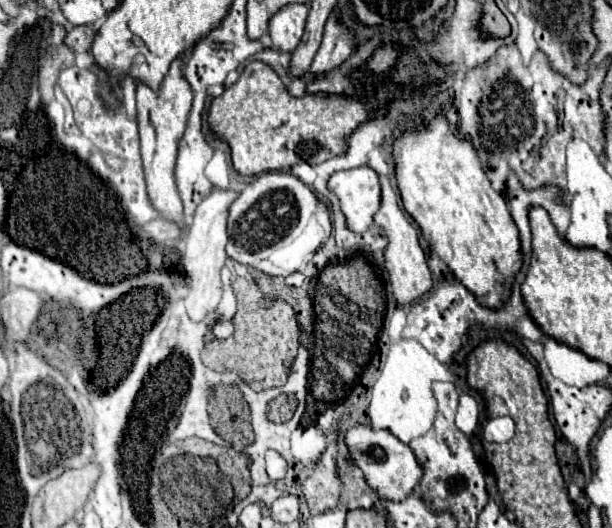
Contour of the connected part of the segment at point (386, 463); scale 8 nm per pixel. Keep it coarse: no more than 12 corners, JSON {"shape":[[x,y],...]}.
{"shape":[[354,424],[346,460],[380,498],[400,502],[422,478],[412,448]]}

